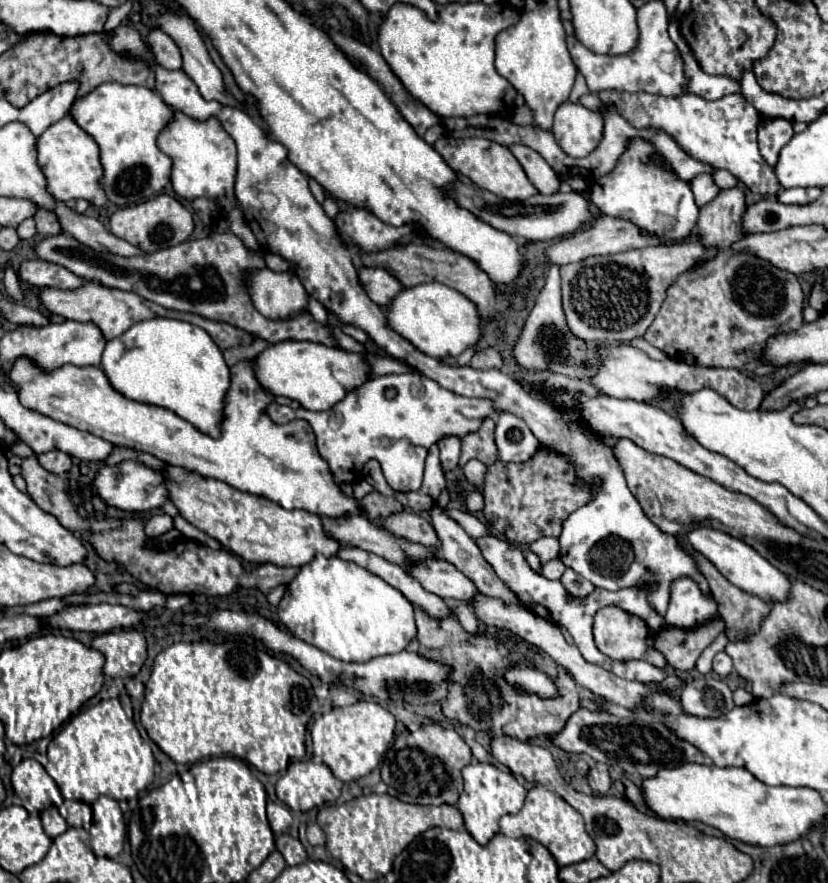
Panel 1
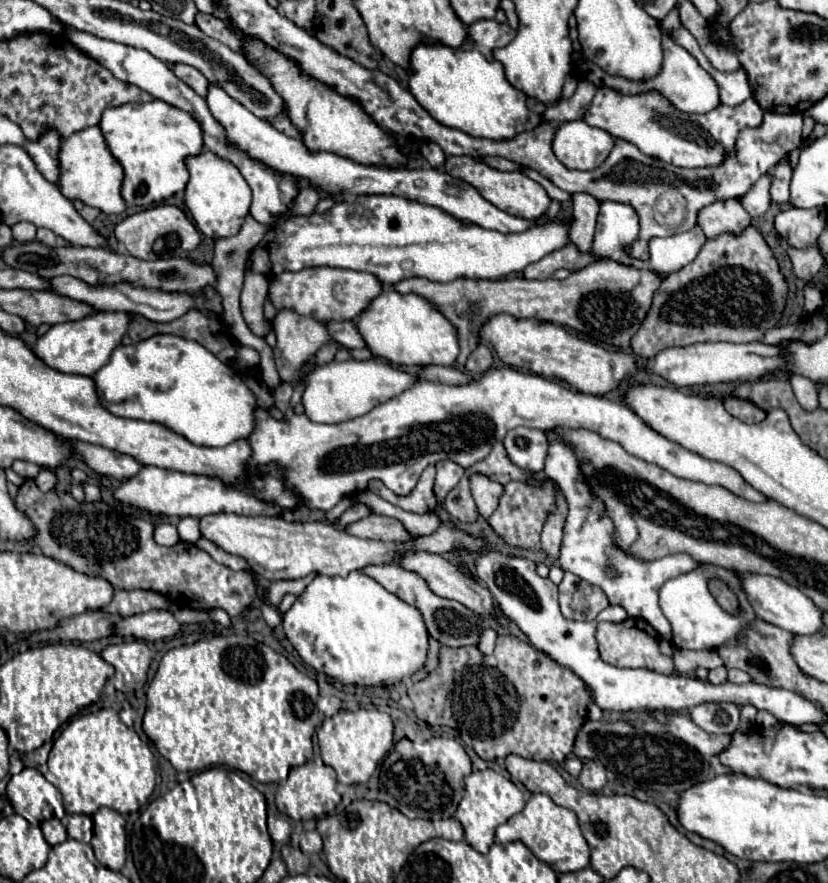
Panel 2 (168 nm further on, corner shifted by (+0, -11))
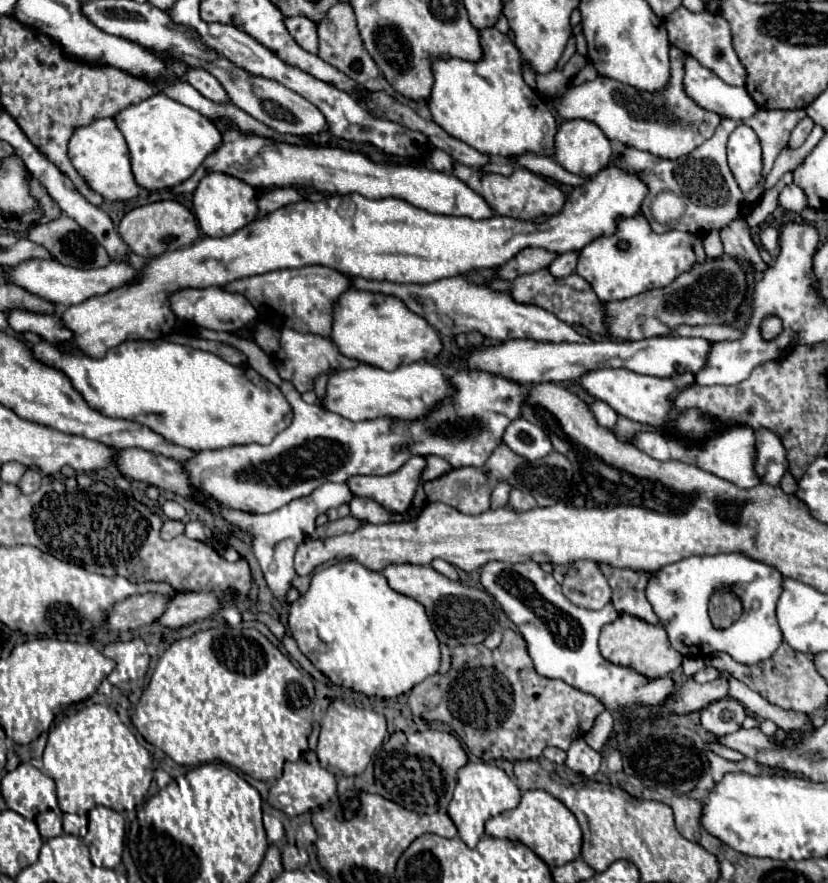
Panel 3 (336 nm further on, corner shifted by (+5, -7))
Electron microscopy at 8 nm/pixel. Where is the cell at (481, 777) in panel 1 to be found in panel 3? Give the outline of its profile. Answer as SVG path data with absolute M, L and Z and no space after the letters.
M479 760L469 762L459 770L459 780L457 788L453 794L453 800L449 804L449 816L455 822L461 840L469 846L475 848L477 842L483 836L483 826L489 818L499 816L505 810L513 810L521 800L521 792L515 786L515 782L497 766L491 766L488 762Z

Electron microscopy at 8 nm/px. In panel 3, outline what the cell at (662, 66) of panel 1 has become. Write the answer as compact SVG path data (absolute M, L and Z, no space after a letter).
M685 54L683 62L685 62L685 76L683 76L685 94L701 108L733 120L745 120L757 110L757 104L743 86L733 88L725 84L717 74L701 66L689 54Z

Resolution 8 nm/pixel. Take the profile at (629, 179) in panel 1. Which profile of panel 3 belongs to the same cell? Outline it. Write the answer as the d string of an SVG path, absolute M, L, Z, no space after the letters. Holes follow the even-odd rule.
M641 214L629 216L629 218L619 216L615 222L617 222L615 234L599 236L591 240L581 250L581 256L577 262L577 274L589 280L589 284L593 284L595 294L603 302L625 300L649 288L661 288L669 284L669 280L677 278L681 272L687 272L695 262L705 260L701 236L693 236L691 232L681 232L681 230L655 234ZM619 240L629 242L627 252L617 250Z

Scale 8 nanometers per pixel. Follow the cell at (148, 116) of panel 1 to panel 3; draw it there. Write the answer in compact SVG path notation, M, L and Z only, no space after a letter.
M161 92L139 104L127 106L115 116L115 122L129 148L133 178L137 186L145 190L179 186L197 170L203 158L221 144L221 134L209 118Z

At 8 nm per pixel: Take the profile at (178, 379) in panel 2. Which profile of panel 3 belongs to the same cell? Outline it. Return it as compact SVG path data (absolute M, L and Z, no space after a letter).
M129 340L111 348L101 359L61 354L53 344L33 346L37 360L69 374L87 404L111 418L149 426L169 442L191 450L217 450L233 444L269 444L291 424L291 408L275 384L255 370L231 366L211 352L157 340Z

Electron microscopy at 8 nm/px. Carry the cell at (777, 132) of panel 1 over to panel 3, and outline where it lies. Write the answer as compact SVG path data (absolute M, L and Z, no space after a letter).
M789 184L779 192L779 206L783 206L785 210L791 210L791 212L801 212L803 208L807 208L805 194L801 192L799 186Z

